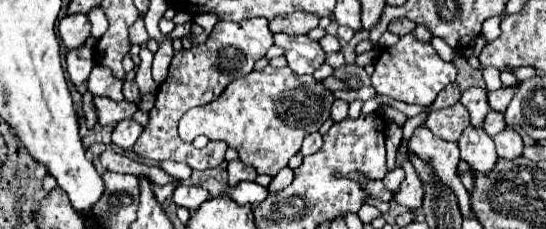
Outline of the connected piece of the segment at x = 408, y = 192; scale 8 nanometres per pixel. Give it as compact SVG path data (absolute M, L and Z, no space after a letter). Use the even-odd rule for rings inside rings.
M411 162L405 164L405 172L407 172L407 178L405 178L405 182L401 184L399 192L395 192L393 198L395 198L399 204L407 206L409 210L421 208L421 204L423 204L423 192L425 192L423 182L417 178L417 172L415 172L415 168L413 168Z

